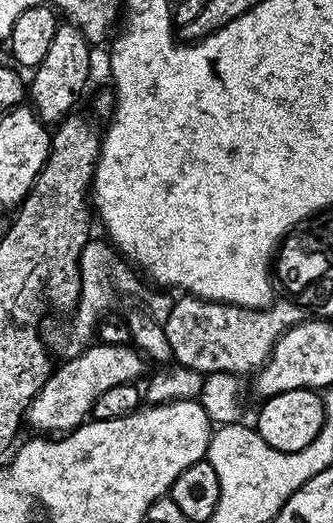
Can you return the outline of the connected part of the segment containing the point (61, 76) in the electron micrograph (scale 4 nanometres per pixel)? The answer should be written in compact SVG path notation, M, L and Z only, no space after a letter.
M57 25L50 49L31 71L32 82L30 78L30 105L44 123L58 123L77 109L76 101L83 96L92 74L92 50L77 26Z

